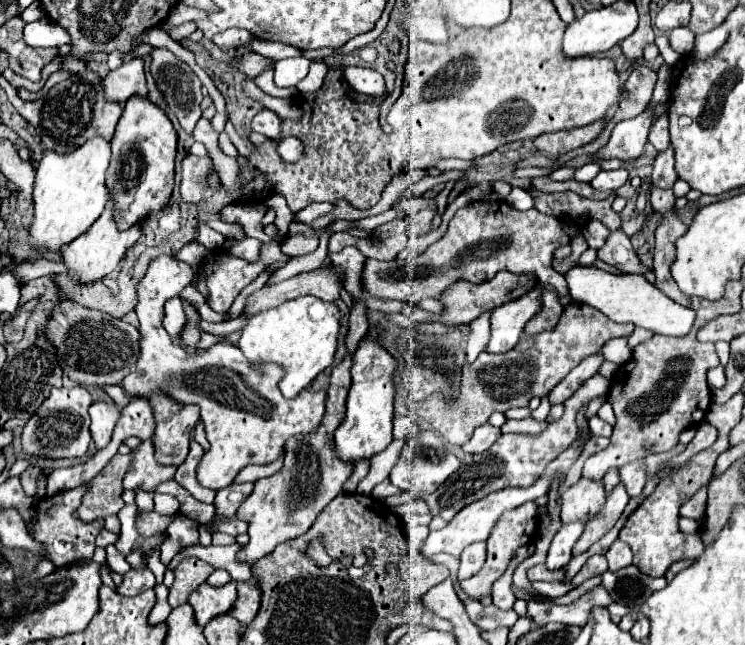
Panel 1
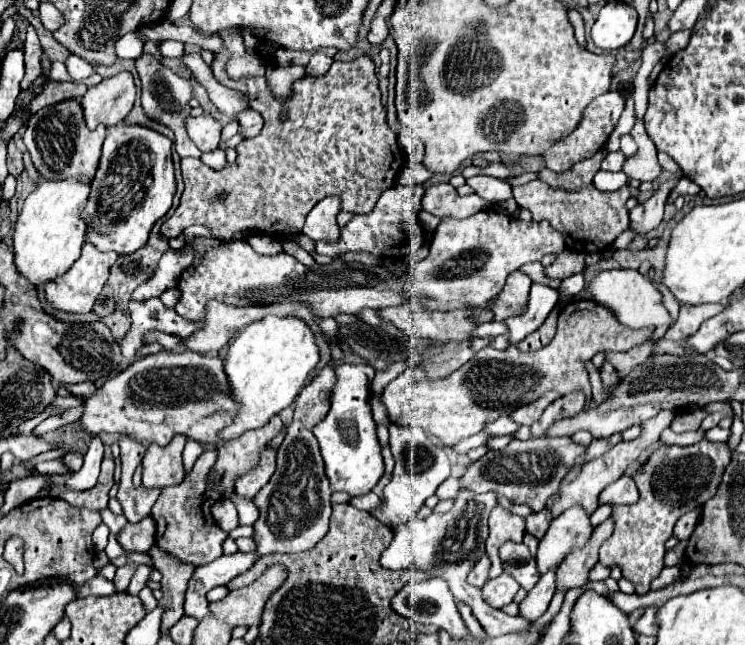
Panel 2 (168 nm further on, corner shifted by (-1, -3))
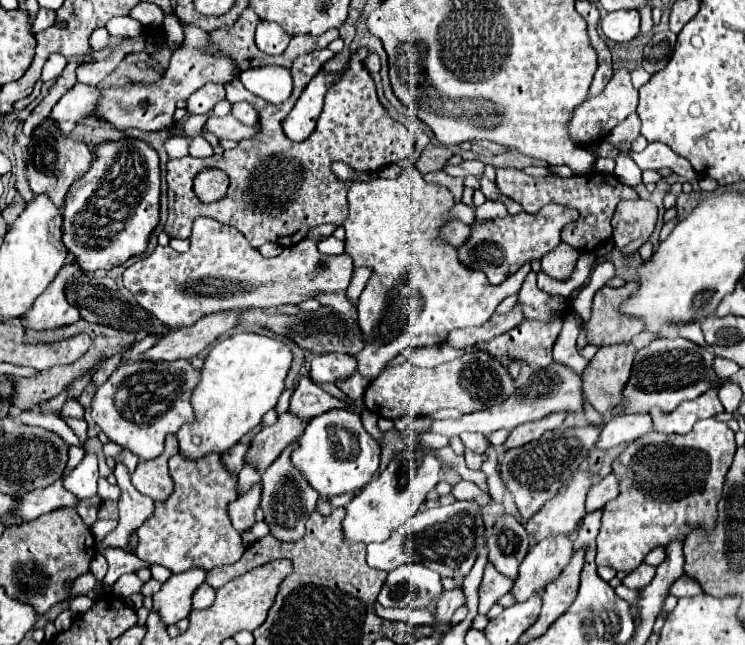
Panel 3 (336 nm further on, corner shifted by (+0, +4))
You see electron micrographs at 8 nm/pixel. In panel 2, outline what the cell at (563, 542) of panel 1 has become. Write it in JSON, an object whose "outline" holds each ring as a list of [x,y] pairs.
{"outline":[[[549,570],[547,574],[541,576],[535,588],[519,604],[519,616],[529,622],[535,622],[539,616],[545,614],[553,594],[555,594],[555,570]]]}

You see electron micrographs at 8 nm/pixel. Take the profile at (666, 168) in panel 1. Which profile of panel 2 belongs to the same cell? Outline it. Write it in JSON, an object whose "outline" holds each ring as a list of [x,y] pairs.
{"outline":[[[673,176],[669,182],[661,184],[647,202],[643,202],[641,206],[635,206],[633,210],[629,210],[629,220],[631,220],[629,226],[631,226],[631,230],[635,234],[647,234],[649,230],[653,230],[653,228],[657,228],[661,224],[661,220],[663,220],[663,206],[667,202],[669,192],[679,182],[679,178],[681,176]]]}

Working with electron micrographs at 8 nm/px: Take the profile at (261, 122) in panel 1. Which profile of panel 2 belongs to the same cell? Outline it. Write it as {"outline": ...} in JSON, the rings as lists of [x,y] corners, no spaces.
{"outline":[[[243,110],[241,114],[237,114],[237,122],[239,122],[239,134],[243,134],[245,138],[257,136],[259,130],[263,128],[263,118],[259,112],[255,110]]]}

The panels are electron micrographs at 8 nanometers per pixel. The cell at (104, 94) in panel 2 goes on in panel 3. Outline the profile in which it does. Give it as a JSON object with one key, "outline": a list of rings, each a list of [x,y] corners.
{"outline":[[[76,83],[52,109],[50,117],[58,123],[60,131],[70,135],[78,123],[94,113],[96,103],[100,101],[100,89],[84,83]]]}

